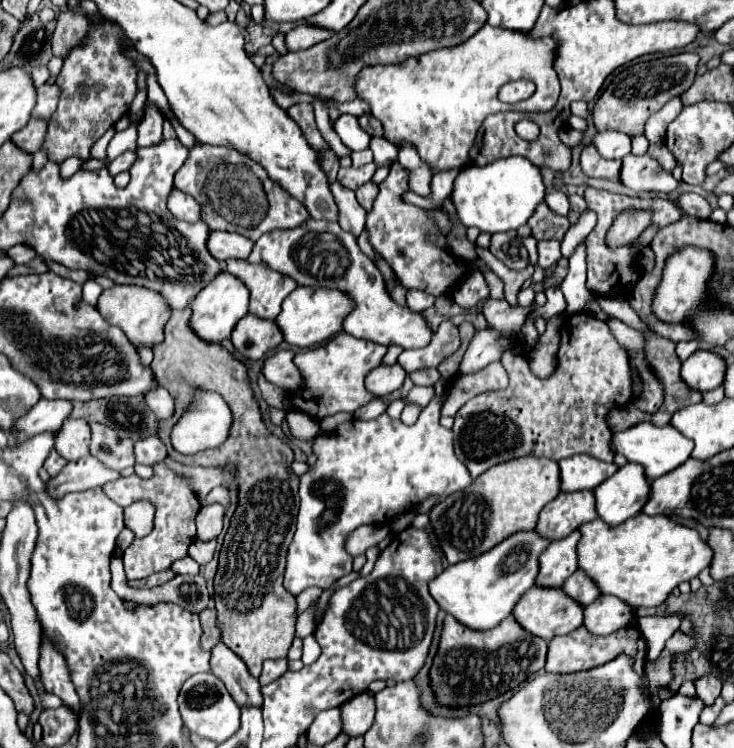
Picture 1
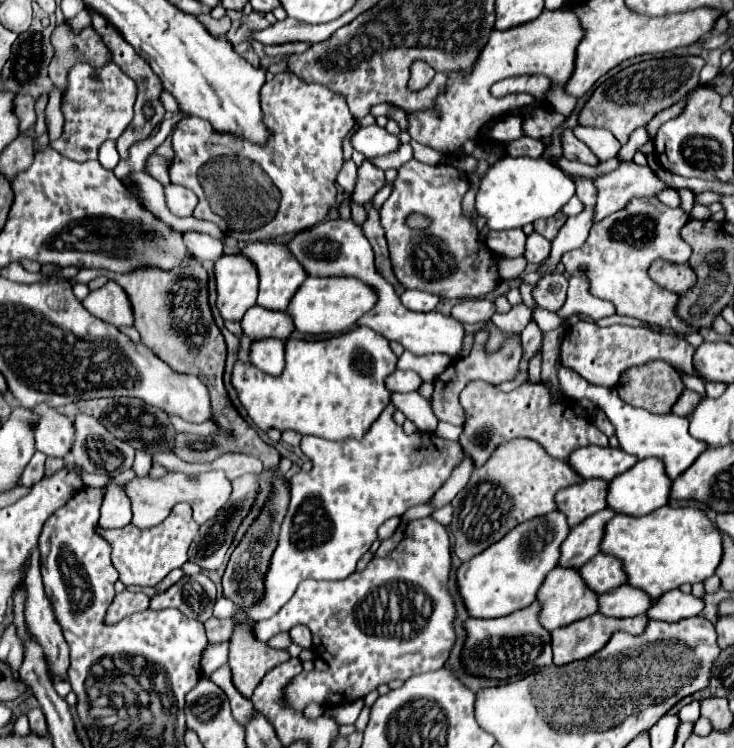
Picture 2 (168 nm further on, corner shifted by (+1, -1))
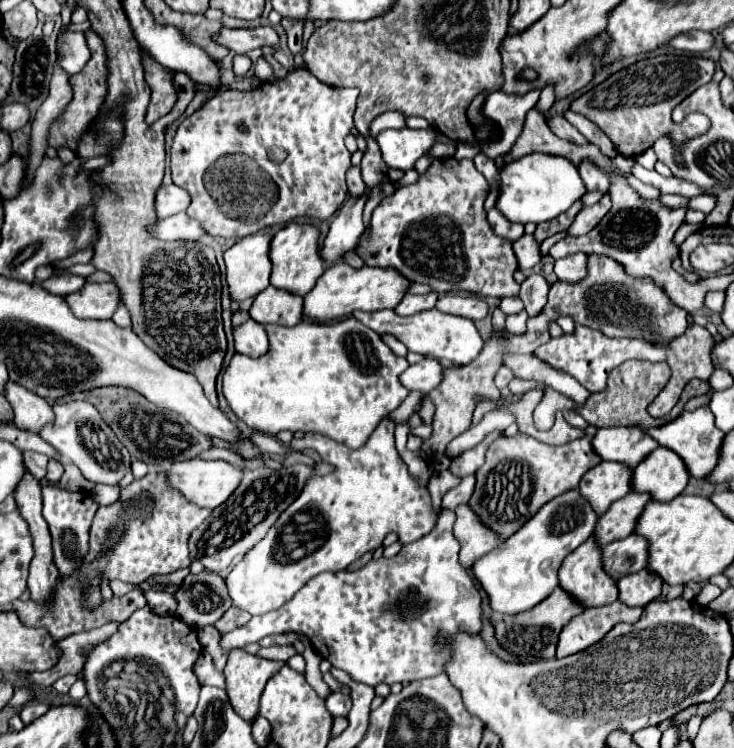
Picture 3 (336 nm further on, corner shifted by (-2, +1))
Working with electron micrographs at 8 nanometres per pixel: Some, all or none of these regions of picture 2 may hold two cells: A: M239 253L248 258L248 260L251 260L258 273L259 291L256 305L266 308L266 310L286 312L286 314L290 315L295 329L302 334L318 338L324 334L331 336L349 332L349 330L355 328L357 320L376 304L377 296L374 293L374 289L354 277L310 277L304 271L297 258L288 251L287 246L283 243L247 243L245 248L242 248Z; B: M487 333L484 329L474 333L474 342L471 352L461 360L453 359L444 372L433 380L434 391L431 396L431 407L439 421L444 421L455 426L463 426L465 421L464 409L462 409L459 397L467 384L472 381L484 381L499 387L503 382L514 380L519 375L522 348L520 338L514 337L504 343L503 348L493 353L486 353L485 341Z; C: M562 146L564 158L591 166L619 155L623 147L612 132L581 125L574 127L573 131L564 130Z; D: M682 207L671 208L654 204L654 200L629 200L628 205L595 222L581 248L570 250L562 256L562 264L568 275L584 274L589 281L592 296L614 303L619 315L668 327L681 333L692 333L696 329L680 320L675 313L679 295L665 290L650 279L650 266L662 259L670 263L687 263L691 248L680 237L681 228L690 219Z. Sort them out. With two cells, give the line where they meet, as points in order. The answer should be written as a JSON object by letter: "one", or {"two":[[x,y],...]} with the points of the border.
{"A":{"two":[[308,275],[293,294],[285,311]]},"B":"one","C":{"two":[[573,131],[587,146],[601,161]]},"D":"one"}

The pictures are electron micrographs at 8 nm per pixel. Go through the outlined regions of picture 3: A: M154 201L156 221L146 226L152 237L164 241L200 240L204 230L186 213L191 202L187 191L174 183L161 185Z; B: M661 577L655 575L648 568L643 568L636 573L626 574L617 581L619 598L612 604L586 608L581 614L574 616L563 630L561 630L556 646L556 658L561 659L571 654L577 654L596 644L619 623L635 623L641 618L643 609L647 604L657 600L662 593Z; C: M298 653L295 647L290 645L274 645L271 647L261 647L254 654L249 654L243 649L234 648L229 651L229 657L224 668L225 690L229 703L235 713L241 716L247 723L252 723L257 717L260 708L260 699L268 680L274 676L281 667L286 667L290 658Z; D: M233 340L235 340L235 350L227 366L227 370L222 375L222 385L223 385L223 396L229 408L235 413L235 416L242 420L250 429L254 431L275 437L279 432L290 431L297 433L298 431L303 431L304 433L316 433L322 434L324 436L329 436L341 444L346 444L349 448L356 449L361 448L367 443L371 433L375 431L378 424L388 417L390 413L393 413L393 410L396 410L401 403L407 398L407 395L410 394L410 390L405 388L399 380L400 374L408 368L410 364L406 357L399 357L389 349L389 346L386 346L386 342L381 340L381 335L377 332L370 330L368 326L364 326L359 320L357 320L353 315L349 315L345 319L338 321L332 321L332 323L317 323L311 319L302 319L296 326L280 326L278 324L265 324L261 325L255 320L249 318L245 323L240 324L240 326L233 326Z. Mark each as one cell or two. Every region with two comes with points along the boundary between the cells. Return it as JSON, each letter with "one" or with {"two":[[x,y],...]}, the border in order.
{"A":{"two":[[185,212],[181,211],[156,219]]},"B":{"two":[[617,599],[627,605],[643,607]]},"C":{"two":[[253,655],[270,659],[286,662]]},"D":{"two":[[264,325],[263,328],[268,341],[265,353],[253,357],[239,351],[236,352]]}}

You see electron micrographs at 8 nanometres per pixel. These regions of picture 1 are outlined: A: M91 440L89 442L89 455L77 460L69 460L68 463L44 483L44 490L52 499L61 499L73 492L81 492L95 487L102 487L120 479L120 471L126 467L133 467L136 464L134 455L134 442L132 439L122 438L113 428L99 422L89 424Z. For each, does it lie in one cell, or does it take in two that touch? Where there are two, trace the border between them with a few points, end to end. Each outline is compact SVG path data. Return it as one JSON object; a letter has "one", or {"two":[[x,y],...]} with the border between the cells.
{"A":{"two":[[89,454],[108,468],[119,472]]}}

